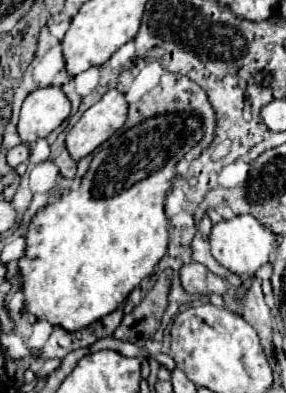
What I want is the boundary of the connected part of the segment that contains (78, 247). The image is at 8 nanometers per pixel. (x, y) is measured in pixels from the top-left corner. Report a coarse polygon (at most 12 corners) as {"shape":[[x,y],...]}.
{"shape":[[159,115],[45,205],[23,313],[73,333],[167,251],[165,195],[201,141]]}

